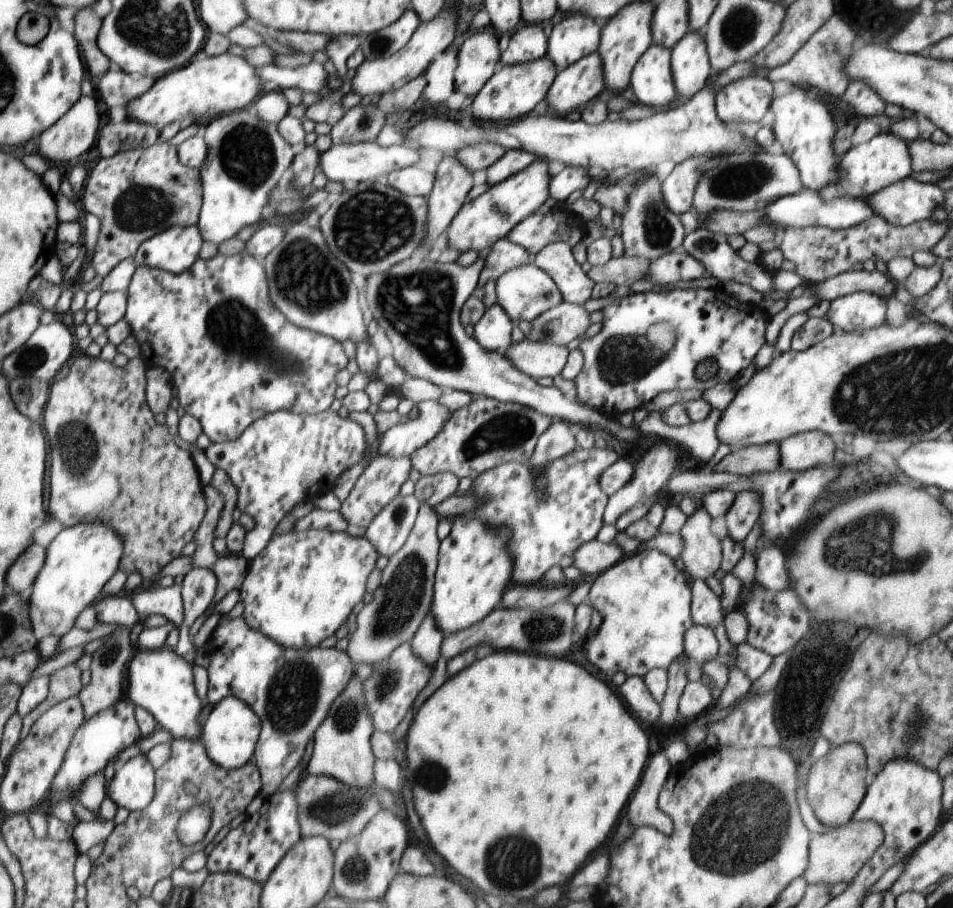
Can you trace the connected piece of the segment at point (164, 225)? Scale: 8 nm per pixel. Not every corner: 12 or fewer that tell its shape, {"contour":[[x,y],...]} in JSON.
{"contour":[[176,146],[101,158],[80,206],[105,278],[146,240],[197,225],[200,169]]}

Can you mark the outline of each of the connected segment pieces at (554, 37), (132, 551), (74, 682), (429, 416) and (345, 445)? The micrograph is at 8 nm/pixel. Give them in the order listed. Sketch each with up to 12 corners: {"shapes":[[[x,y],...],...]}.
{"shapes":[[[579,13],[555,21],[544,56],[563,70],[592,54],[599,26]],[[150,360],[50,385],[51,504],[156,583],[207,514]],[[71,663],[51,675],[49,696],[24,717],[24,733],[56,704],[78,695],[85,674]],[[437,401],[418,402],[415,419],[385,430],[377,454],[409,456],[449,420]],[[287,410],[207,459],[253,518],[251,562],[299,504],[359,464],[363,428]]]}

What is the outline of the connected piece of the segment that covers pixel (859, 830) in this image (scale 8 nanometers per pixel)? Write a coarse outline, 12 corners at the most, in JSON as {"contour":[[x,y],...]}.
{"contour":[[875,822],[816,825],[808,884],[849,882],[876,854]]}

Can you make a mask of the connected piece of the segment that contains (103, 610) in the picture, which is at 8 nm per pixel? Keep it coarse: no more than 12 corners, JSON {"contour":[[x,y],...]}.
{"contour":[[107,595],[93,605],[103,624],[131,628],[141,620],[129,596]]}

